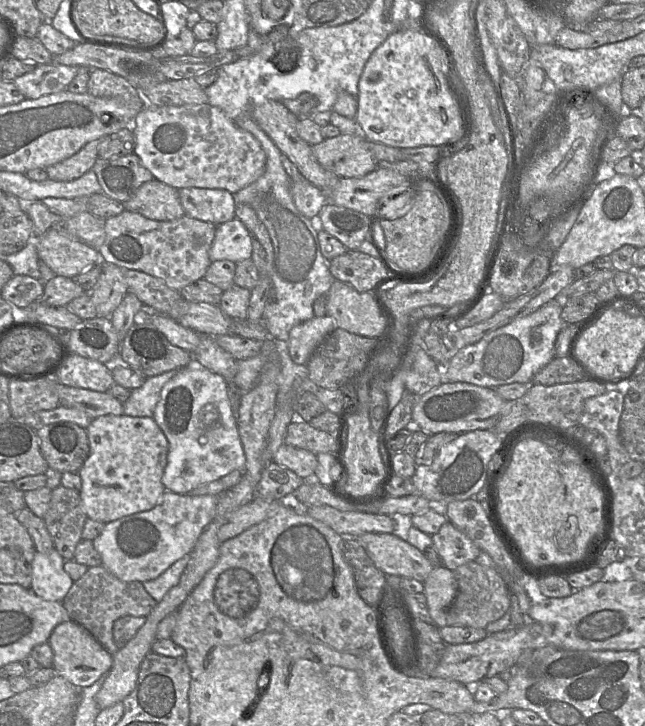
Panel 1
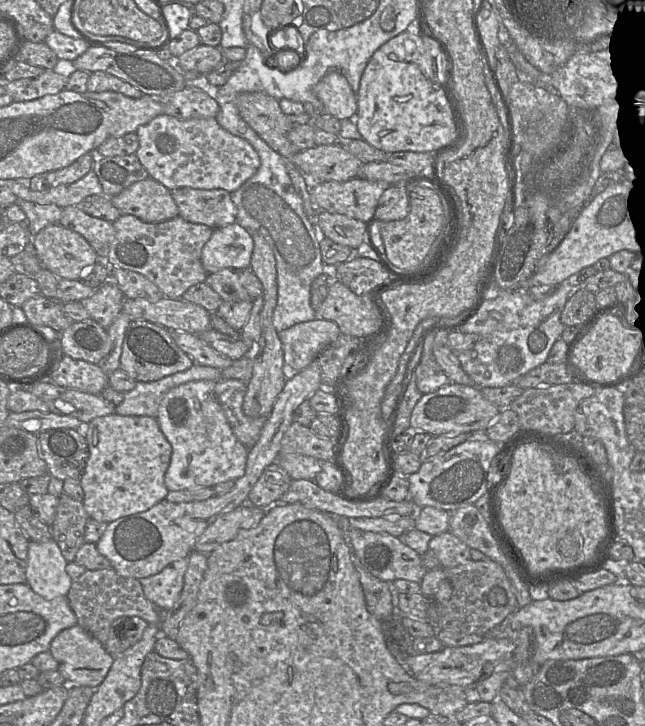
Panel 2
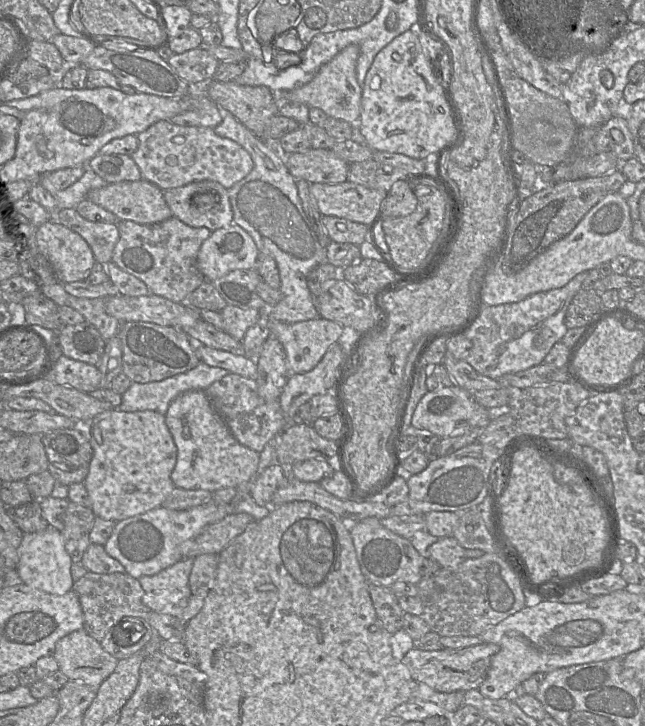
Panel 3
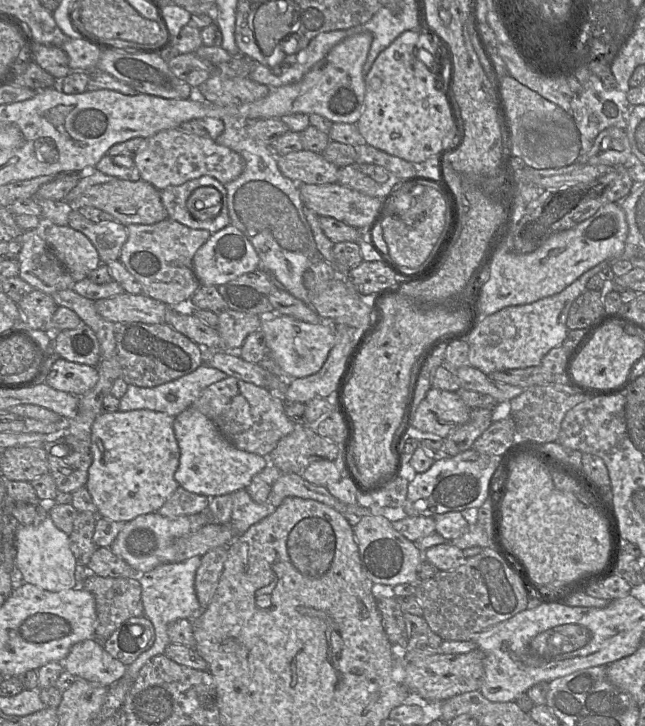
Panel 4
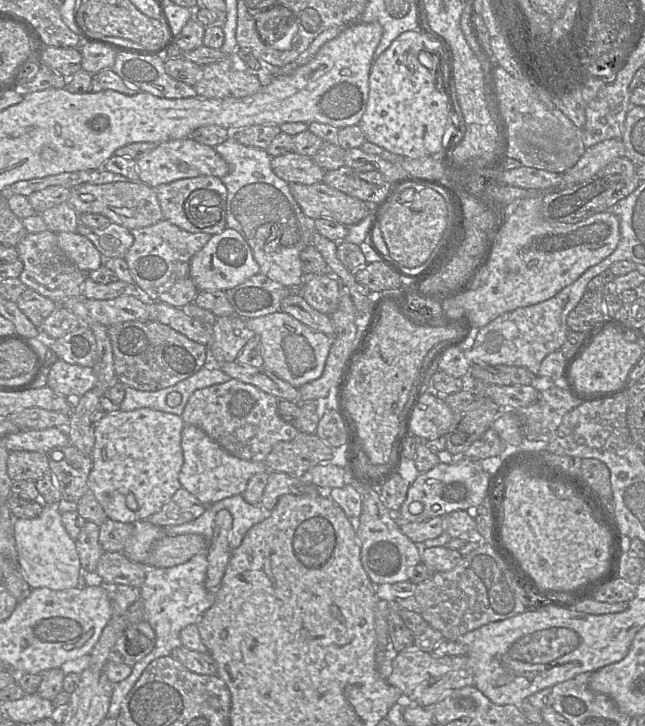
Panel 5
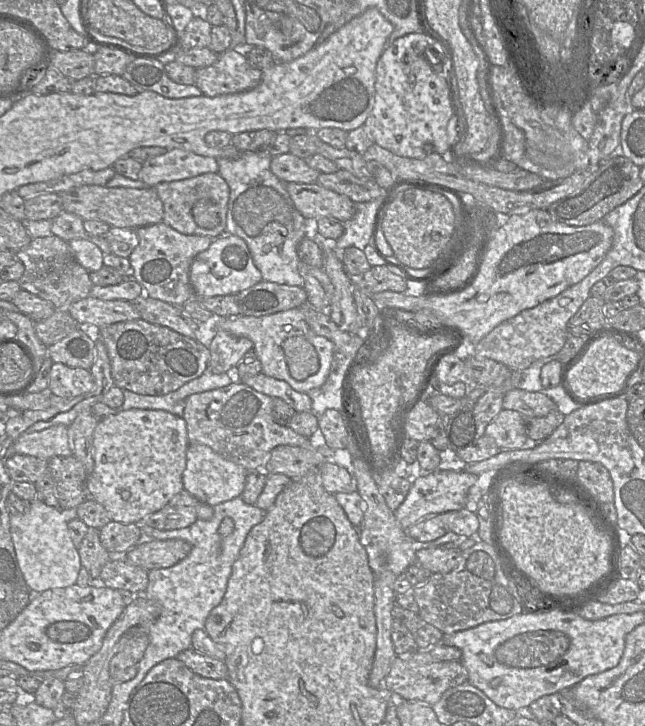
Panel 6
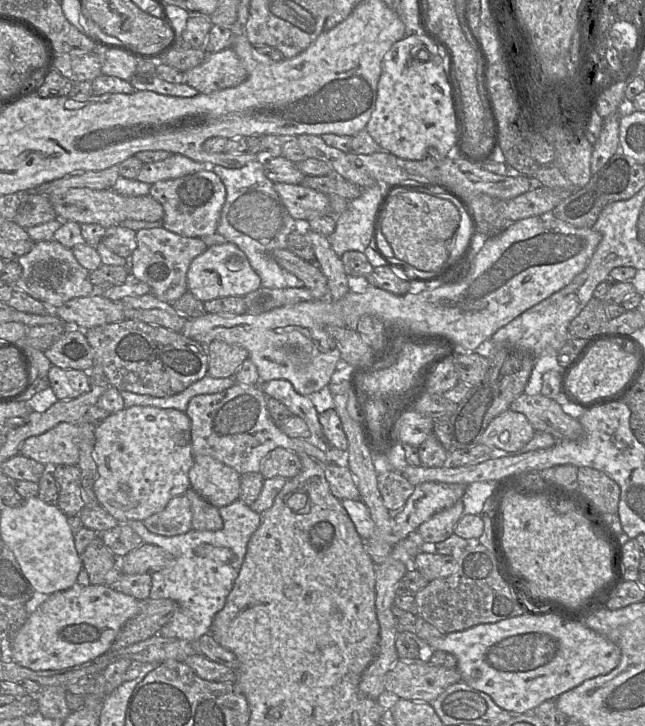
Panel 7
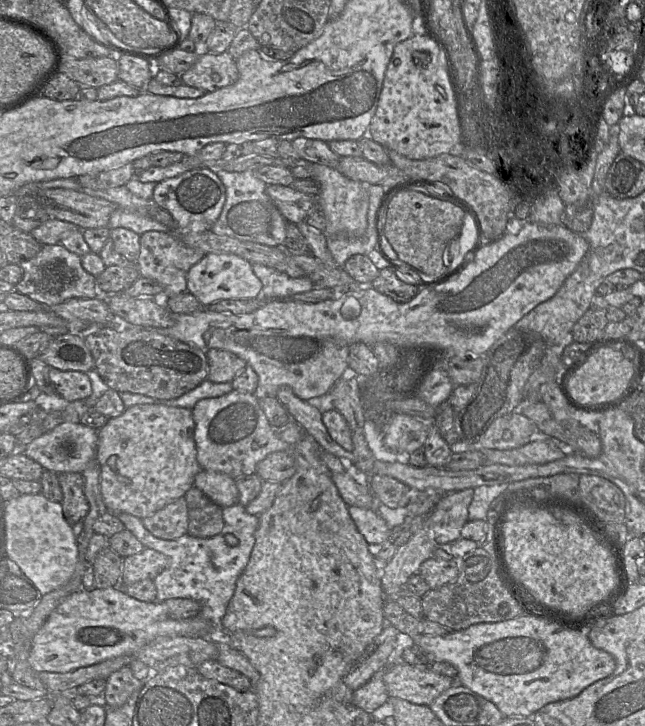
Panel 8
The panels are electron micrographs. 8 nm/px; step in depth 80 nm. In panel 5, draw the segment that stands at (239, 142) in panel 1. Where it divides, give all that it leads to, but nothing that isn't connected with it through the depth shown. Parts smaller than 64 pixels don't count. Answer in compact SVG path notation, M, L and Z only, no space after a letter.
M189 138L163 142L137 161L139 179L151 188L186 178L216 176L223 178L229 171L227 162L211 146Z

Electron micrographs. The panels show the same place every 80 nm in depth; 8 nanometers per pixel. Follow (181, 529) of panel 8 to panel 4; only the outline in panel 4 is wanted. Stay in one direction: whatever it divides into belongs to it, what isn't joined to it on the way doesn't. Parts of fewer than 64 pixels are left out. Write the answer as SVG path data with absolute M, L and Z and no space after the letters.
M179 486L157 512L168 518L195 515L207 511L210 499Z

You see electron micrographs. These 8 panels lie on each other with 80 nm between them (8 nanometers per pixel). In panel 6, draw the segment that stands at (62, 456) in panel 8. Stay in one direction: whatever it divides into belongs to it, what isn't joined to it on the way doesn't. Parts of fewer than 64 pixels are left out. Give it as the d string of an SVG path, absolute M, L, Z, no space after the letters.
M54 425L38 432L22 434L13 445L14 453L50 460L55 456L71 456L68 427Z

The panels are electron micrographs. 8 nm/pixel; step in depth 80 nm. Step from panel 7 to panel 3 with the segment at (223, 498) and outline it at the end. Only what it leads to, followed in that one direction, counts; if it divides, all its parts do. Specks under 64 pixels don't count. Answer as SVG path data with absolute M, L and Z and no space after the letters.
M187 391L178 395L168 407L165 422L177 447L177 460L171 473L176 488L214 492L236 488L250 479L255 481L259 453L235 439L212 407L205 391Z

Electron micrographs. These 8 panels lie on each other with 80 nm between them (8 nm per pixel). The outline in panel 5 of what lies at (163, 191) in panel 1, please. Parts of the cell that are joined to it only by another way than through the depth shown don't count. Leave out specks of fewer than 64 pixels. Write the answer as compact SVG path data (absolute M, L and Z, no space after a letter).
M140 179L139 181L112 182L100 185L83 183L71 189L67 203L79 215L85 213L100 214L128 230L151 226L163 219L155 188L140 182Z

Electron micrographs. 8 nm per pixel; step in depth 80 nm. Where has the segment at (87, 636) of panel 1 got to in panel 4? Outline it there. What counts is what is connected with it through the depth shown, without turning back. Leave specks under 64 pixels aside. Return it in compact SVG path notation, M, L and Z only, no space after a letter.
M95 638L74 644L67 656L59 662L64 671L76 678L107 687L127 673L127 666L112 657Z

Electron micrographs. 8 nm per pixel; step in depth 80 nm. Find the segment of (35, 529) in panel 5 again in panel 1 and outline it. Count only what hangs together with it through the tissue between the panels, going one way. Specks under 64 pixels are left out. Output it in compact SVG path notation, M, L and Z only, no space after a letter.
M55 548L47 553L35 552L31 589L37 596L46 601L62 602L73 584L63 569L64 562Z

